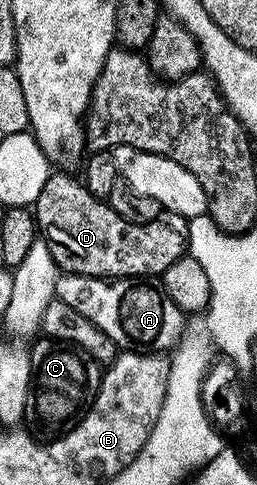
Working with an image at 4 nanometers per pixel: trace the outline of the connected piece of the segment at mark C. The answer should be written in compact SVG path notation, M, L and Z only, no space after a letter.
M48 338L38 339L37 342L37 345L28 349L30 388L27 390L24 419L42 441L48 442L70 432L82 415L89 411L97 397L97 391L101 388L103 368L78 344Z

